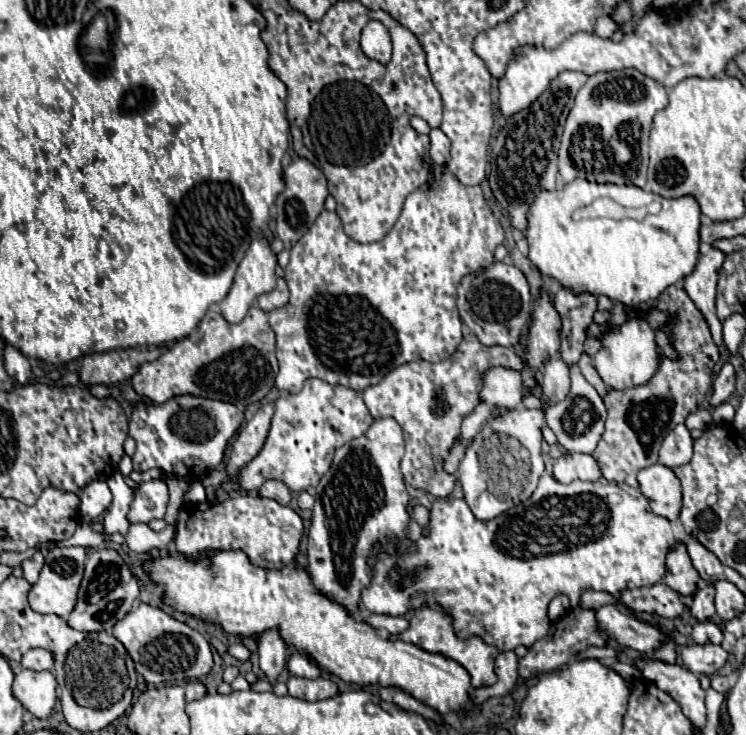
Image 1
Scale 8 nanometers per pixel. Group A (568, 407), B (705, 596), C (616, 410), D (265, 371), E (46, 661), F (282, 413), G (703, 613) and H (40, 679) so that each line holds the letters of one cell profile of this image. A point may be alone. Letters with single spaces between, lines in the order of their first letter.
A
B G
C
D
E
F
H

